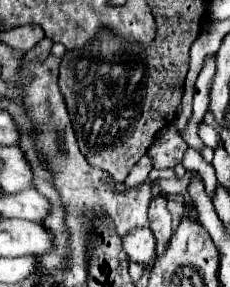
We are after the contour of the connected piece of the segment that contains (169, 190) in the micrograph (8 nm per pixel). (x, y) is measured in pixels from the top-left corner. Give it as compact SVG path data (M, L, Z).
M186 171L185 175L179 180L165 179L154 182L154 185L157 185L167 194L185 194L187 193L187 188L190 182L191 173Z

